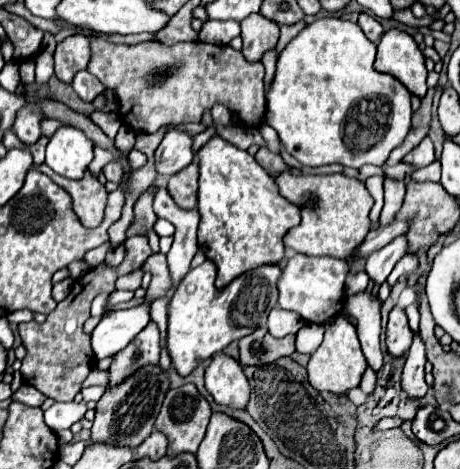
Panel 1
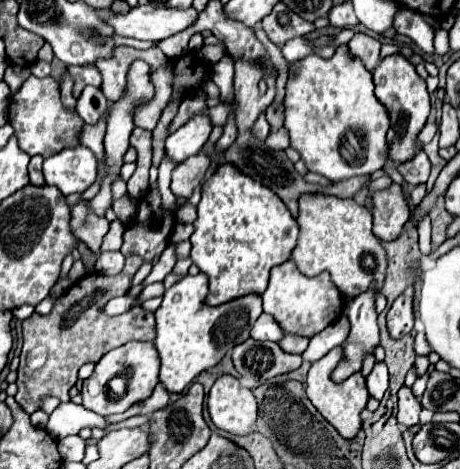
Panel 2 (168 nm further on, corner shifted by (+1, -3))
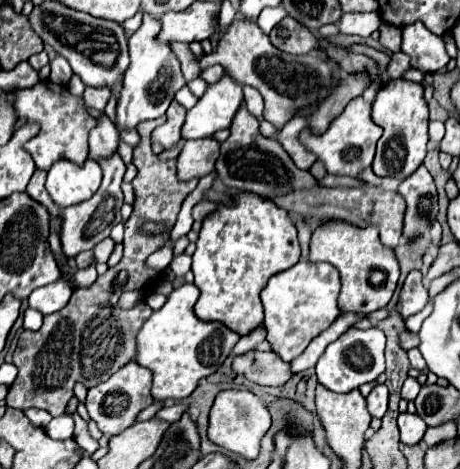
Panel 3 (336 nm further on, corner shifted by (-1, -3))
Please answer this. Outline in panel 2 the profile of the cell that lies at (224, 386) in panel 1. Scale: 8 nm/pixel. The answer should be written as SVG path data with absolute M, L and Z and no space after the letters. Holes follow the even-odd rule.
M223 375L215 381L207 397L207 409L217 429L233 435L249 435L255 431L255 395L249 389L243 389L231 375Z

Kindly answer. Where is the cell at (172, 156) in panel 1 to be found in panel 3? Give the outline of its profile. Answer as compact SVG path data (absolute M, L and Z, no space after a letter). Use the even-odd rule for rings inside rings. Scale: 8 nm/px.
M229 75L215 85L209 85L197 105L187 111L187 119L181 127L181 139L203 139L211 137L215 131L229 129L241 101L243 89Z

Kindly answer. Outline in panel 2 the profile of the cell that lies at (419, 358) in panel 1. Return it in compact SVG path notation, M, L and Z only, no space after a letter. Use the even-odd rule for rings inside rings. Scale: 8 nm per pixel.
M403 387L399 391L399 411L397 411L397 423L403 429L409 429L413 425L419 423L419 413L421 413L421 405L419 399L413 397L409 387Z

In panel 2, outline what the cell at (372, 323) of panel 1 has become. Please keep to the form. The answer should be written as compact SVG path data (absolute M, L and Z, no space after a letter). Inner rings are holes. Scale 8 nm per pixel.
M377 363L371 371L371 375L367 377L367 391L369 391L369 397L381 401L385 391L387 391L387 383L389 383L389 377L387 377L387 367L383 363Z

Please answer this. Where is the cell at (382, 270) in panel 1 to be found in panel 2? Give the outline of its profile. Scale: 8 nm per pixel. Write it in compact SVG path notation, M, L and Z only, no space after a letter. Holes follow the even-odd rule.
M361 295L347 303L345 313L351 321L349 337L341 343L343 359L331 373L333 383L343 383L363 367L363 359L379 347L379 327L375 313L375 295Z

